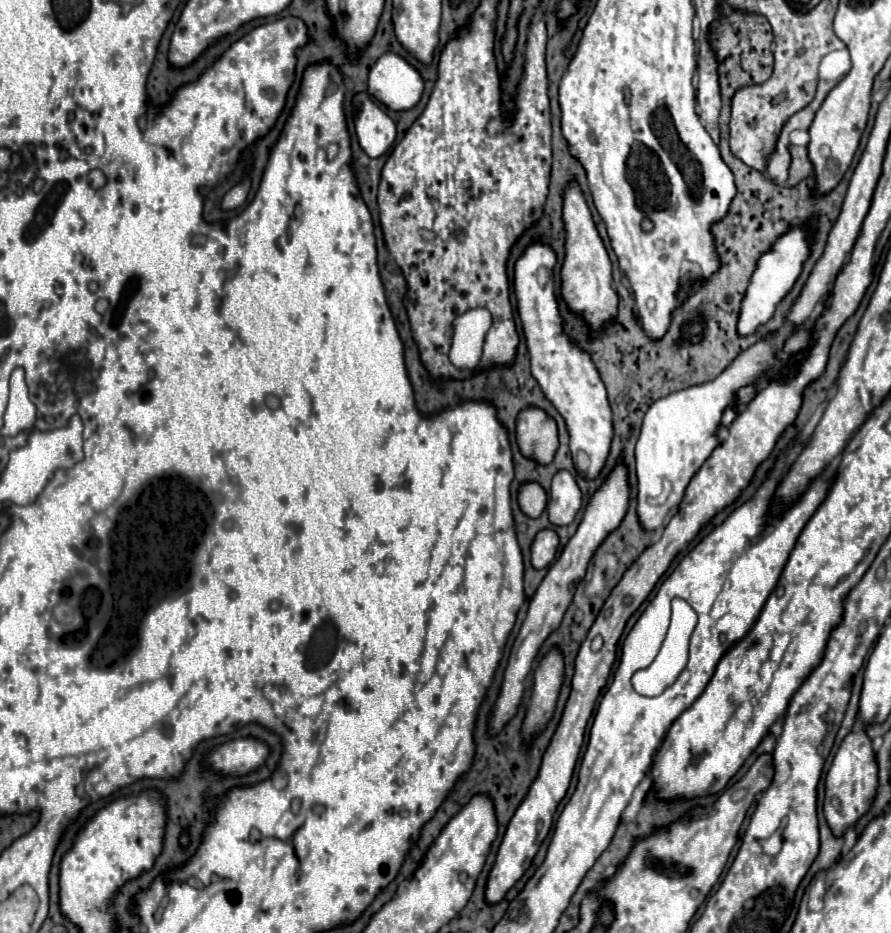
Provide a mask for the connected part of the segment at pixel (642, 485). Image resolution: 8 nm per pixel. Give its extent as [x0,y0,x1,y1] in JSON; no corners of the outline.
[636,332,784,530]

